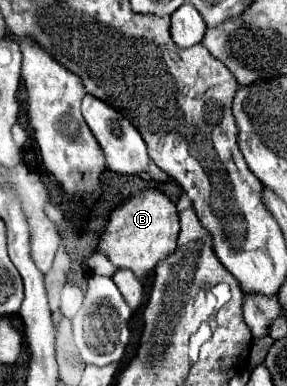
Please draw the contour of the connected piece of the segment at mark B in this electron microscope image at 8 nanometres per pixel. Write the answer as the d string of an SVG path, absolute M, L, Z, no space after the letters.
M142 190L112 212L106 230L100 236L96 252L108 256L116 270L132 270L134 276L142 280L156 270L158 262L166 260L166 256L170 256L176 250L176 236L178 212L174 202L170 202L158 190Z

